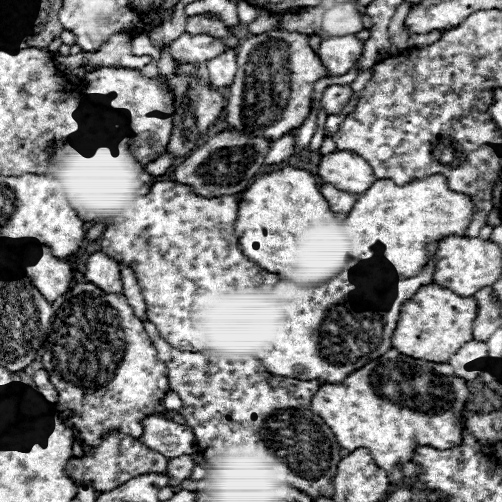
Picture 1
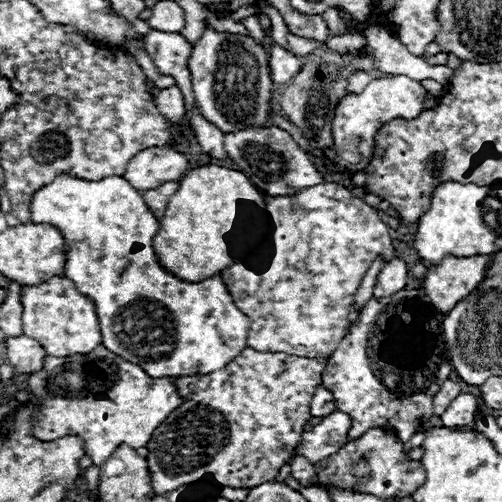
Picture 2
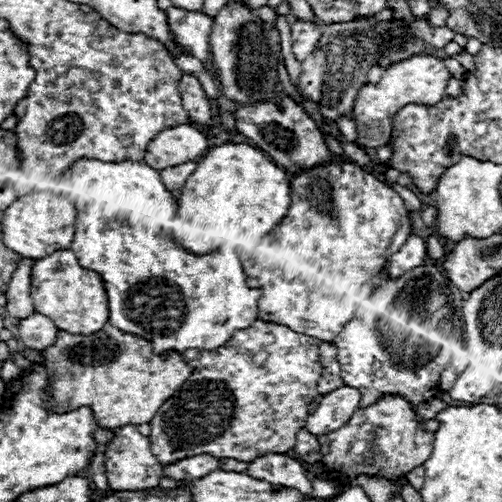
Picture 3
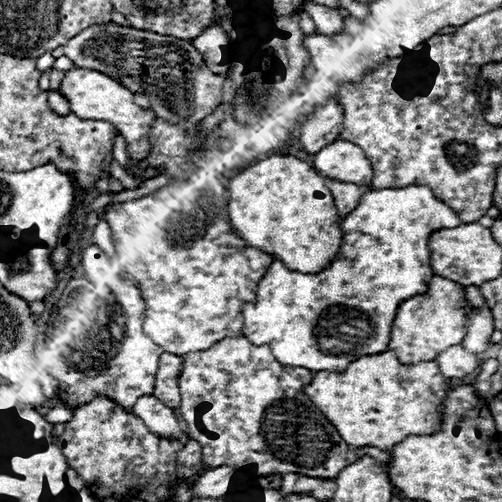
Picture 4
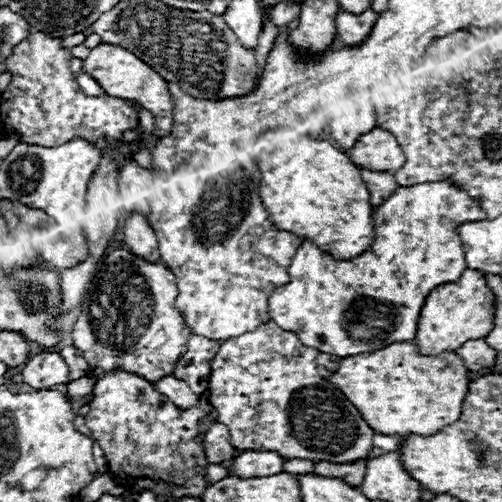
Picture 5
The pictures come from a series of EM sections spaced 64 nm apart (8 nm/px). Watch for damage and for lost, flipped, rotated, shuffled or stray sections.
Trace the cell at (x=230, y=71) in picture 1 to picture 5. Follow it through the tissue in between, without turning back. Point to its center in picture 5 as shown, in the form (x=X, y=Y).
(x=245, y=16)

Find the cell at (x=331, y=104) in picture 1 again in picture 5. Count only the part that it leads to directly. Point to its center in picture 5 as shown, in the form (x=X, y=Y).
(x=358, y=116)

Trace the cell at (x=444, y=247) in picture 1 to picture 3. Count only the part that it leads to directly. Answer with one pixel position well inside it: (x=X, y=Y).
(x=35, y=226)

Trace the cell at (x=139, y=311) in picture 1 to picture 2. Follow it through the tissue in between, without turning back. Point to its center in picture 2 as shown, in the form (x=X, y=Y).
(x=361, y=297)

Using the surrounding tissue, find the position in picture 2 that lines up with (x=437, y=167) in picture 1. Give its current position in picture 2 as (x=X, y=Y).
(x=63, y=160)

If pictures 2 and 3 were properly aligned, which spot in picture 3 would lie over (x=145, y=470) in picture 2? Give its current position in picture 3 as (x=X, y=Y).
(x=150, y=445)

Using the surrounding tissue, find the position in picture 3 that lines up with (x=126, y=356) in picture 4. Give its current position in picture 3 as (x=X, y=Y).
(x=375, y=345)

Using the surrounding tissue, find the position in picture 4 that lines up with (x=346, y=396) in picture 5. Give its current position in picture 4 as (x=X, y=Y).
(x=318, y=407)

